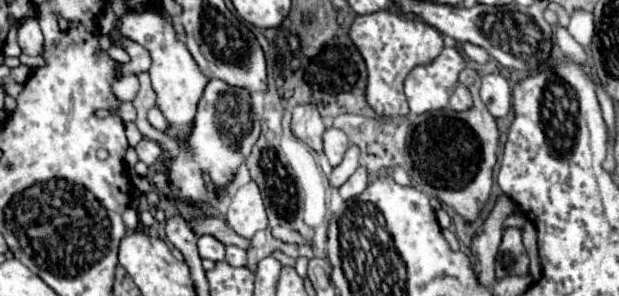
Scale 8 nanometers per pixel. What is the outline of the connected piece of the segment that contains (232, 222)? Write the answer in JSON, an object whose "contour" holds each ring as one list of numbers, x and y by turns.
{"contour":[[249,182,241,186,229,206,227,206,227,224,243,238,251,240,257,230,267,228,267,214,265,214,265,202,261,198,261,192,255,182]]}

